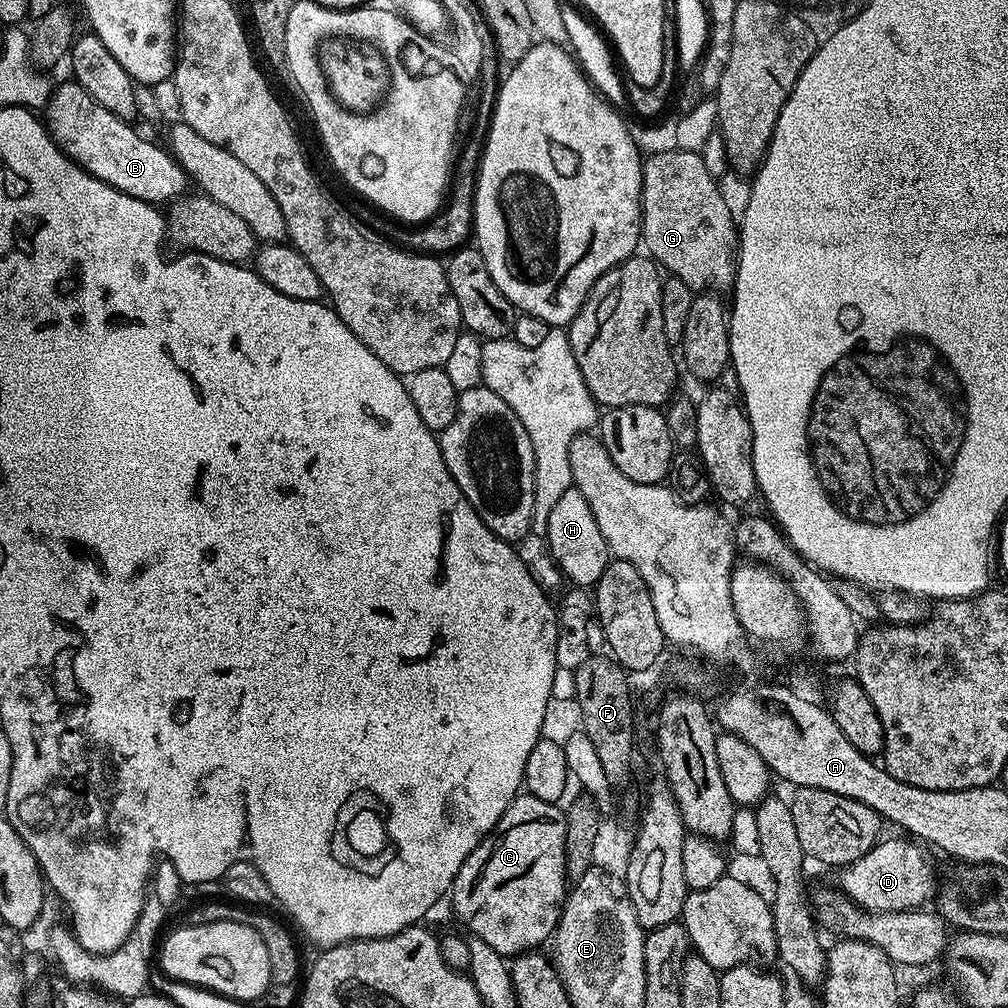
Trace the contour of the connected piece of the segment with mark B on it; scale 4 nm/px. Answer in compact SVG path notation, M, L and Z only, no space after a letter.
M57 83L46 105L47 112L46 127L52 141L94 178L153 206L165 205L166 200L172 202L185 195L184 187L190 184L190 178L180 169L180 163L172 158L171 151L139 136L125 117L115 116L106 110L106 106L86 94L81 84Z

